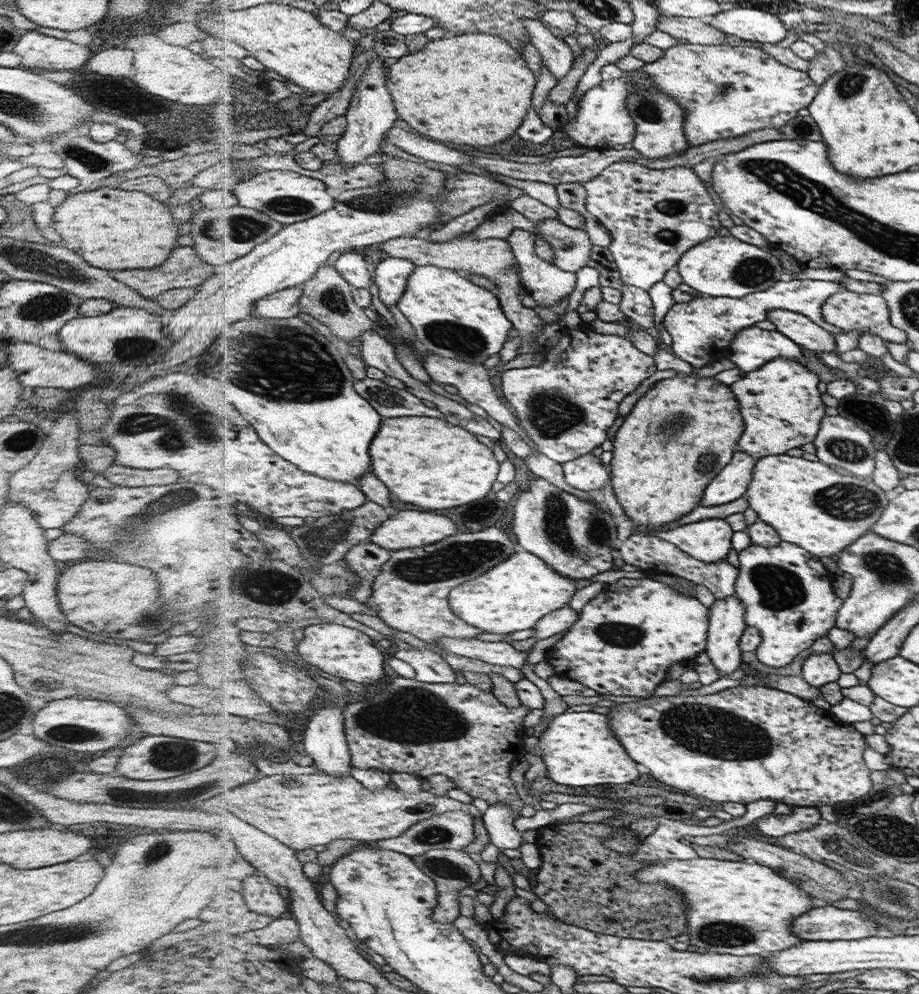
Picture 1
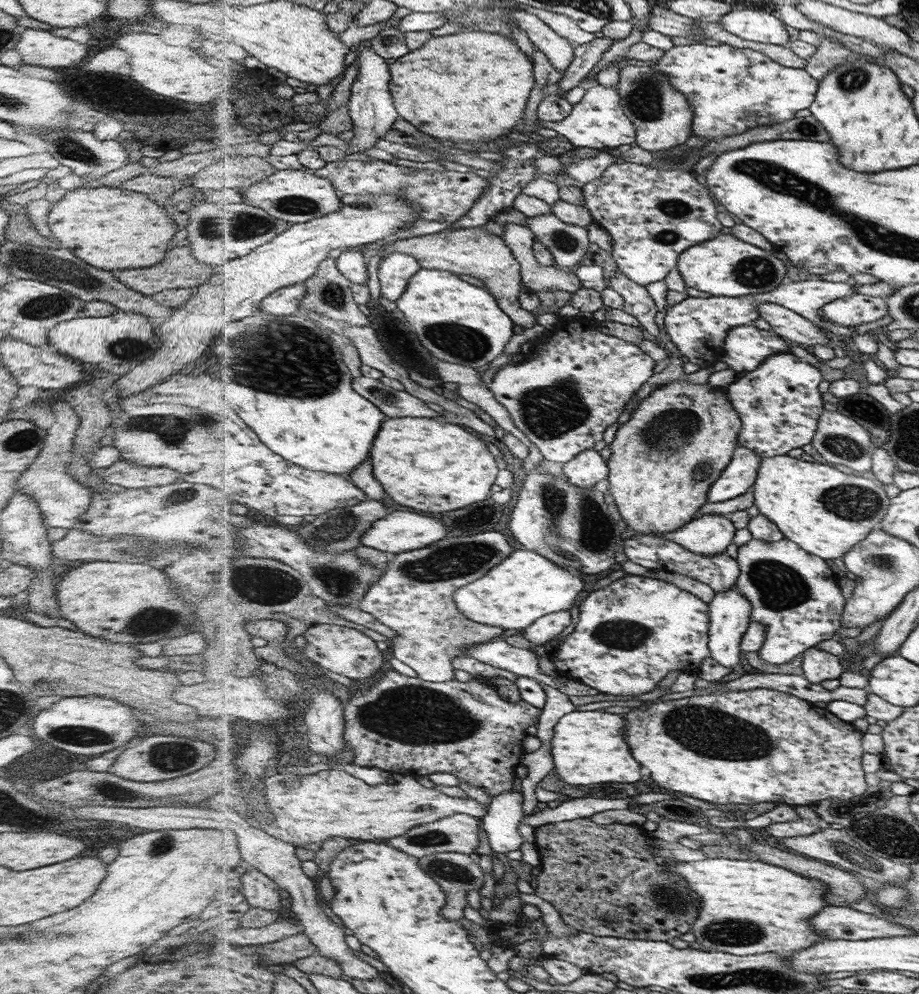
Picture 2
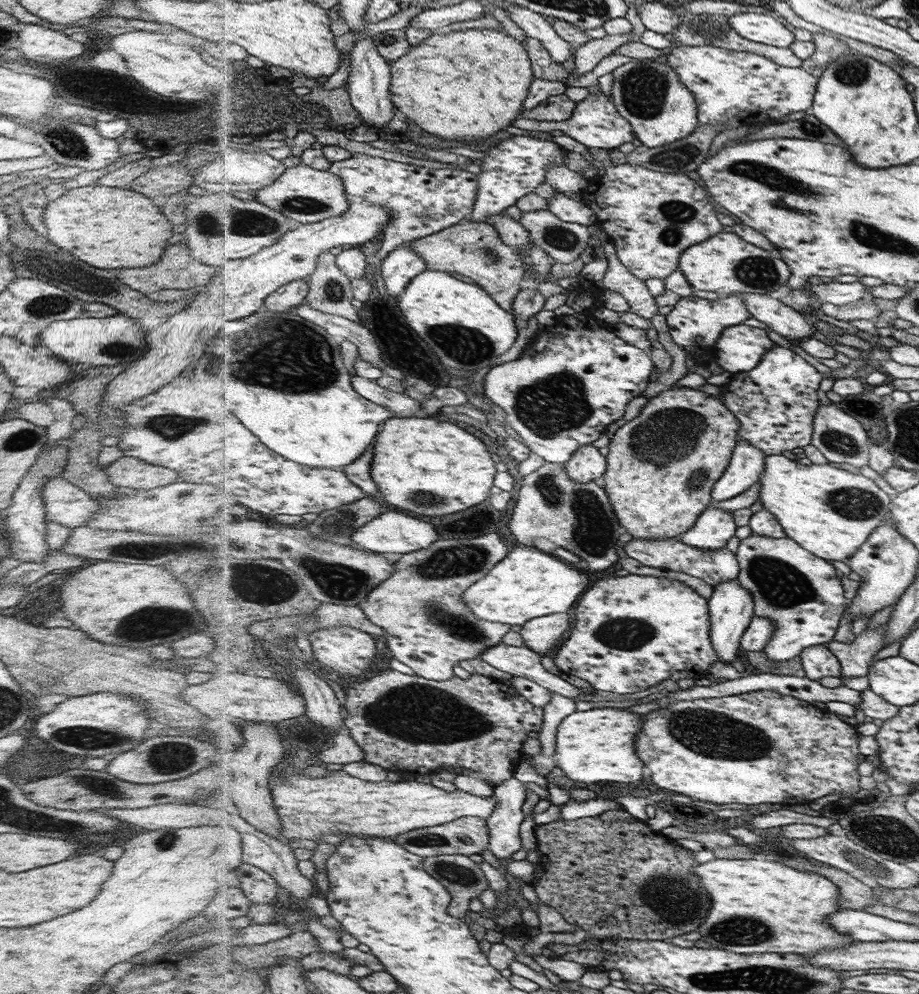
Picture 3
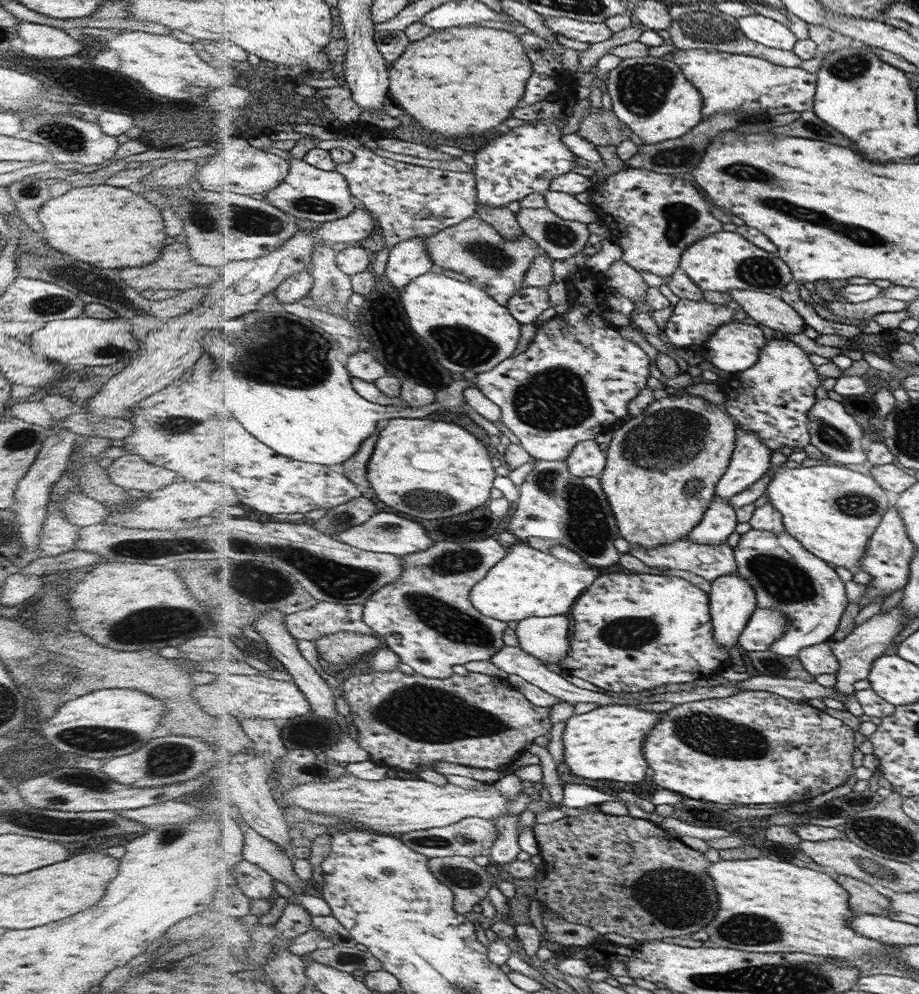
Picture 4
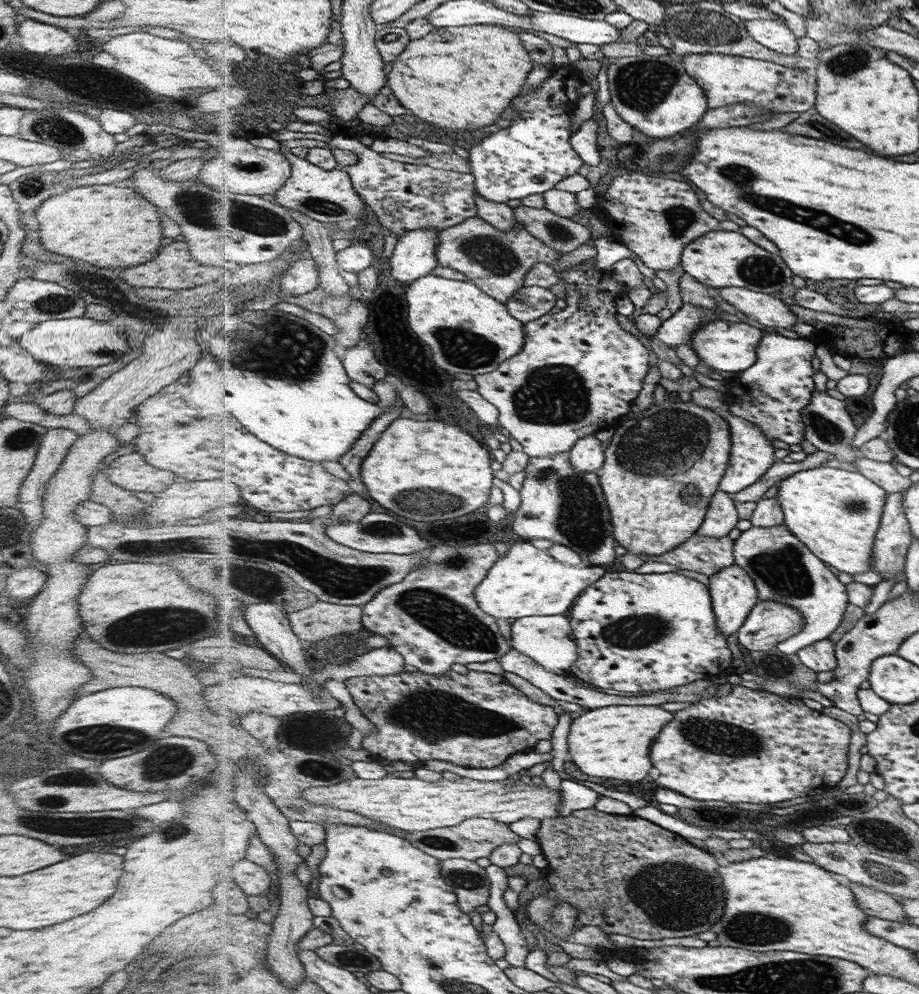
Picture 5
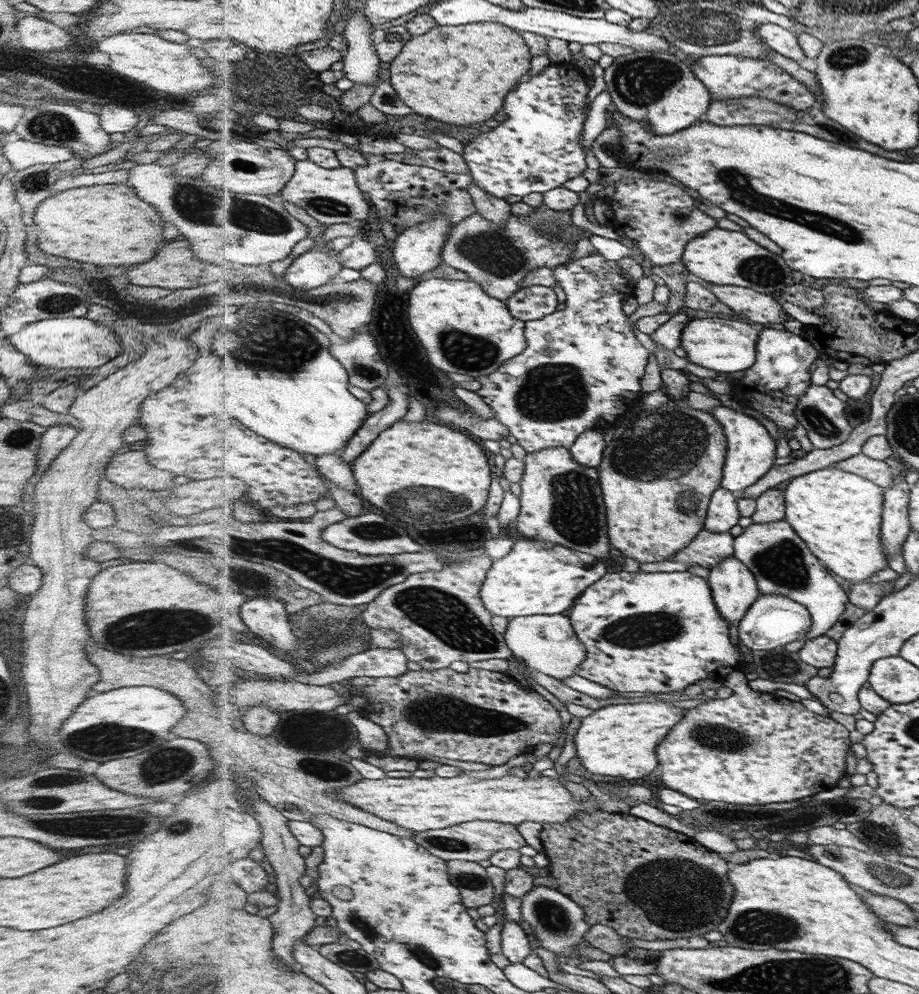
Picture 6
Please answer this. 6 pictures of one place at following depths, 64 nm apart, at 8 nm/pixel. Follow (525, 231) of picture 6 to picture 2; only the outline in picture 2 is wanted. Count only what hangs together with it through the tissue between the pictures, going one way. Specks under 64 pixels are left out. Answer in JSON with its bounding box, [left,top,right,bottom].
[390,225,537,328]

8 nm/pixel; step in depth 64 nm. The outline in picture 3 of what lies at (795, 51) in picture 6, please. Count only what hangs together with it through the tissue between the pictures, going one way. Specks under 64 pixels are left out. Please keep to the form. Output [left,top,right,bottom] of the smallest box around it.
[727,12,795,48]

